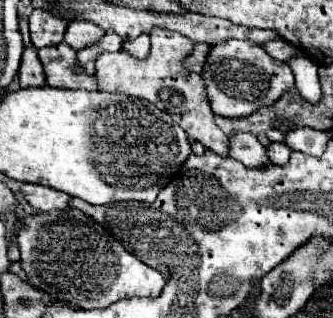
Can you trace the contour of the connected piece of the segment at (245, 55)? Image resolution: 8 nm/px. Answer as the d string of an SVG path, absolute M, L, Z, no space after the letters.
M230 39L210 47L202 73L212 111L226 119L242 119L256 113L260 107L274 105L284 93L294 89L294 75L288 63L272 59L260 45L252 41Z

